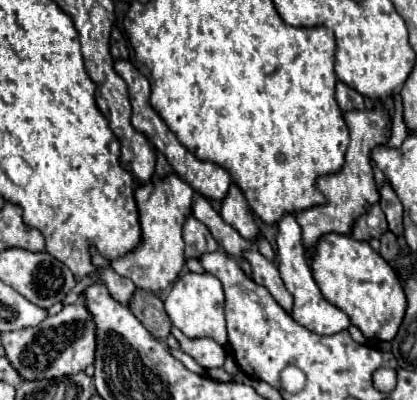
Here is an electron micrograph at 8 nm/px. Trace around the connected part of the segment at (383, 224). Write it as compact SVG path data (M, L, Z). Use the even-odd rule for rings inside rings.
M374 205L374 207L366 213L366 217L362 215L362 217L356 221L352 235L354 235L358 241L370 241L372 237L380 237L380 235L384 235L386 231L388 231L388 221L386 221L382 209L380 209L378 205Z

